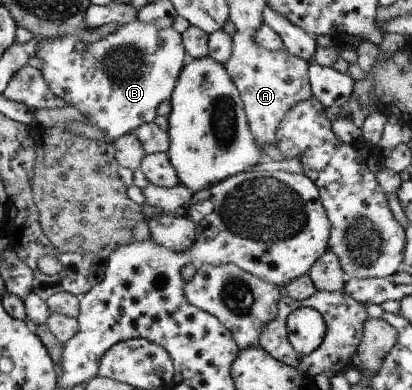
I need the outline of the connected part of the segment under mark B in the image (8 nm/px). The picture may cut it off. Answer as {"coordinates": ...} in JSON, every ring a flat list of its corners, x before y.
{"coordinates":[[135,20,98,42,84,42,71,36,44,39,38,45,37,57,43,61,42,74,51,91,68,105,74,106,89,122,104,131,105,142,113,143,140,125,155,121,161,102,170,99,178,75,188,62,182,35,172,27,158,28]]}

